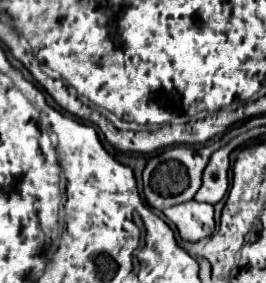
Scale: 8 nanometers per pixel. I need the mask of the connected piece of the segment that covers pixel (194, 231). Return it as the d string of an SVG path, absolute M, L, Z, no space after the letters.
M184 202L164 210L164 216L176 226L182 240L198 242L214 234L214 206L206 202Z

